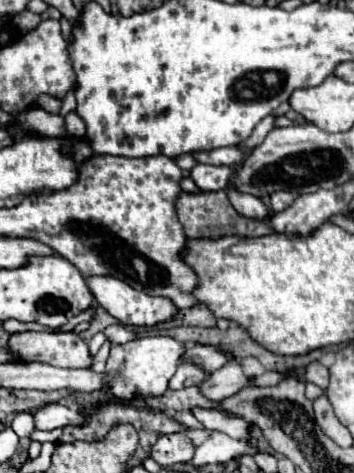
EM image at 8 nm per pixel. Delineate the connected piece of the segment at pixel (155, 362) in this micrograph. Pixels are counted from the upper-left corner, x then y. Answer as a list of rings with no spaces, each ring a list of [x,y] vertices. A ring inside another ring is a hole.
[[[146,336],[126,344],[112,346],[106,362],[110,392],[120,400],[132,400],[134,394],[140,394],[140,396],[164,394],[170,378],[176,374],[178,366],[182,364],[184,352],[186,352],[186,346],[170,336]]]

